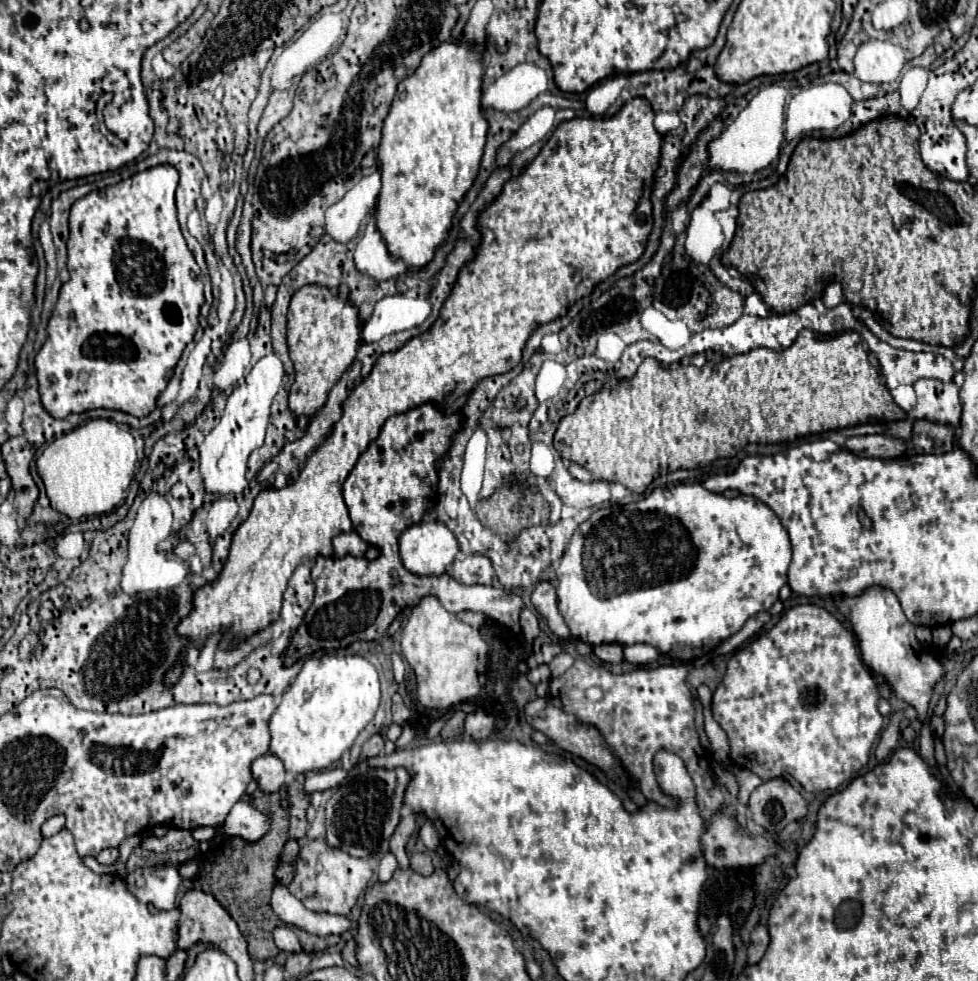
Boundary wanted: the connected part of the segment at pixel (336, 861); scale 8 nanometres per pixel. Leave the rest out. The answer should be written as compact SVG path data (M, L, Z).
M307 839L301 843L301 851L293 863L295 877L289 883L289 891L311 911L349 915L355 907L359 895L365 891L373 869L367 859L351 857L339 847L331 847L325 839Z

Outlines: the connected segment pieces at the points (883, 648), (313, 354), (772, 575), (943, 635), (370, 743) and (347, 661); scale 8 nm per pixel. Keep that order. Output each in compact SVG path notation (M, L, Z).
M869 587L863 595L859 597L845 597L841 601L837 601L839 611L851 621L855 637L859 641L859 649L861 649L861 657L865 661L865 665L883 675L893 692L901 701L907 701L909 705L913 705L919 713L919 721L921 721L921 757L925 757L925 761L929 761L929 765L935 765L935 757L933 757L933 737L931 737L931 729L929 729L929 721L927 721L927 713L929 713L929 701L931 701L931 691L933 685L937 683L937 679L943 673L941 663L927 651L923 651L921 643L915 637L915 625L907 621L907 617L901 611L901 605L897 601L897 597L883 587Z
M305 285L293 293L287 317L287 345L295 365L295 383L289 391L289 407L295 415L313 415L321 409L329 389L355 359L357 345L361 341L359 311L329 287Z
M681 483L671 485L663 489L651 491L645 499L637 503L625 505L619 513L613 513L613 509L599 509L597 513L603 513L603 519L599 515L591 515L571 537L571 543L567 545L561 563L557 567L557 597L559 597L559 611L571 631L571 637L589 645L603 645L603 643L619 643L619 645L635 645L635 643L647 643L659 649L661 653L667 653L681 661L691 661L695 655L705 655L705 651L715 649L721 645L727 637L737 633L743 623L753 617L755 613L769 611L771 605L779 599L779 589L787 583L787 567L791 563L791 543L785 527L781 525L779 517L759 499L751 495L739 495L735 499L723 497L719 493L707 491L703 485L697 483Z
M949 625L935 627L933 629L933 643L939 645L939 647L945 647L951 641L951 637L953 637L953 633L951 633L951 627Z
M375 733L375 735L371 735L365 743L363 743L363 757L375 757L375 755L379 755L383 751L383 737L379 735L379 733Z
M329 653L319 659L311 657L269 721L269 751L295 775L325 769L341 759L343 751L353 745L359 731L373 719L379 697L379 673L365 657Z

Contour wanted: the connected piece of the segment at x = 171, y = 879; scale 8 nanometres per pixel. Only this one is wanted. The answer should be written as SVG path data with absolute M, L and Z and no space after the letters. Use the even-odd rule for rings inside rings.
M177 865L137 869L125 877L129 891L143 903L153 903L157 909L173 909L177 887L181 883Z

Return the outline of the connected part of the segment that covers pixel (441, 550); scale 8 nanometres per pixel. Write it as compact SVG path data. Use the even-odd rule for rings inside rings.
M421 521L399 537L399 551L413 575L441 575L453 563L459 543L441 521Z

